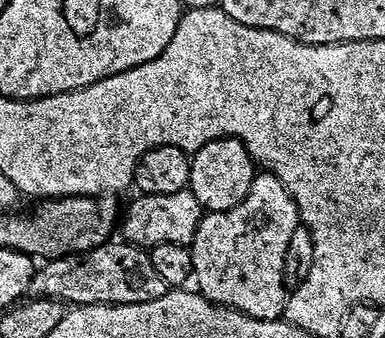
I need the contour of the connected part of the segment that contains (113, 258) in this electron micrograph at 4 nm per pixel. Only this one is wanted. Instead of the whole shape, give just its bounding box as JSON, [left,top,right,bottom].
[27,239,166,305]

